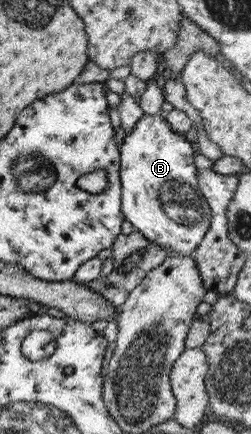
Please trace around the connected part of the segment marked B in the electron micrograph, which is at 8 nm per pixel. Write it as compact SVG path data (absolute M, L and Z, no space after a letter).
M163 113L143 114L127 135L122 135L119 150L120 214L152 242L168 251L170 256L188 256L202 241L210 226L210 212L197 190L197 170L194 166L194 150L186 141L187 135L174 132L165 121Z

